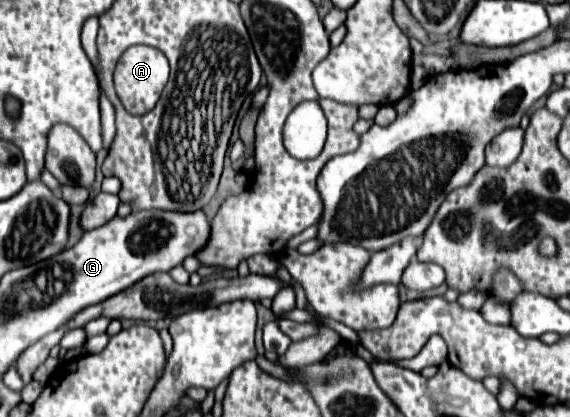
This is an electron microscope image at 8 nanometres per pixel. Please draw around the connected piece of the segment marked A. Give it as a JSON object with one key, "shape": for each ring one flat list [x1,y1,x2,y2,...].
{"shape":[[132,46,132,48,128,48,122,54,120,66,116,66,116,72,114,72,116,92,118,92,118,98,122,100,124,108,130,114,150,112,150,108,154,108,154,104,158,102,158,96,162,94,162,88,166,86,168,74,170,74,168,60,156,48,150,48,150,46]]}

